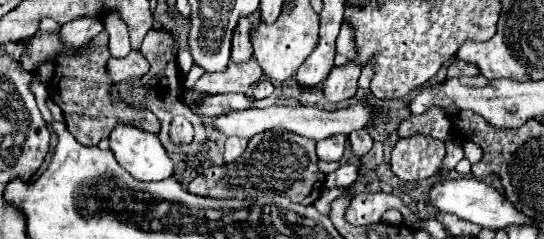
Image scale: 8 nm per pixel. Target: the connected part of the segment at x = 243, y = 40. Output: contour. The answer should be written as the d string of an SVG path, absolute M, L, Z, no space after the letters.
M240 19L236 25L236 35L232 37L232 63L244 63L252 57L252 43L250 43L250 21Z

